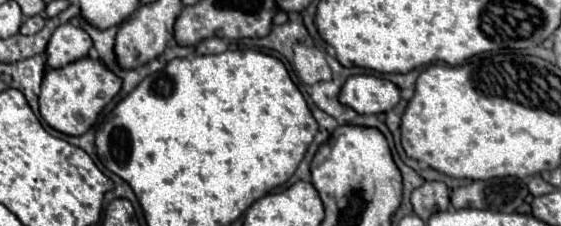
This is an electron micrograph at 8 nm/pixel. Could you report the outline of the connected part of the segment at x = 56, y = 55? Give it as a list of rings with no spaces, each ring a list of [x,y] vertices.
[[[65,22],[53,32],[53,36],[47,44],[47,50],[45,50],[47,64],[51,68],[67,66],[69,62],[85,58],[91,46],[93,46],[93,42],[83,28],[71,24],[71,22]]]

